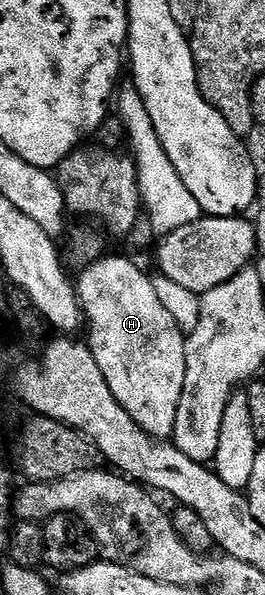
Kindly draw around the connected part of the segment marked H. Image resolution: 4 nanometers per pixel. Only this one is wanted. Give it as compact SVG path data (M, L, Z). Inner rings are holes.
M105 256L90 268L79 271L74 285L86 319L86 330L88 326L88 347L92 349L94 360L98 360L98 368L102 368L102 376L106 376L106 384L110 384L110 392L118 404L130 412L138 428L157 440L171 439L182 388L186 384L186 334L174 324L174 316L162 308L162 300L158 300L158 292L154 292L153 279L147 278L128 258Z

